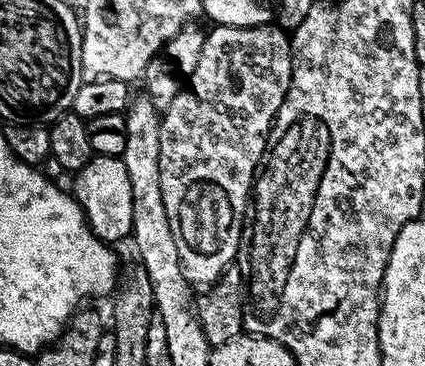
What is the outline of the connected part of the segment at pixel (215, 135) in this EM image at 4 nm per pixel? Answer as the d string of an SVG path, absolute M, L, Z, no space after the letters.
M268 24L265 26L216 26L212 25L206 31L203 39L203 47L201 48L201 60L197 60L197 68L193 68L190 78L187 79L184 88L173 100L173 104L169 104L167 110L162 111L161 114L161 200L165 200L165 216L169 216L169 228L173 232L173 240L177 240L177 252L181 252L181 264L183 271L187 277L188 282L198 284L198 282L205 282L204 284L212 284L225 272L228 265L234 263L239 257L239 241L244 241L245 238L245 219L249 214L249 199L253 194L253 183L256 173L259 168L259 161L263 159L263 154L267 150L267 137L271 134L271 125L275 123L277 112L281 108L281 104L287 95L287 89L291 83L291 39L288 31L282 30L277 24Z

